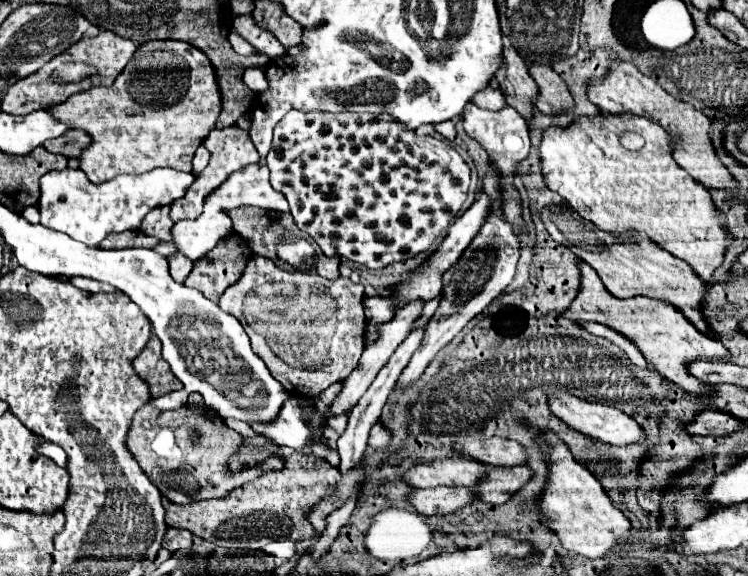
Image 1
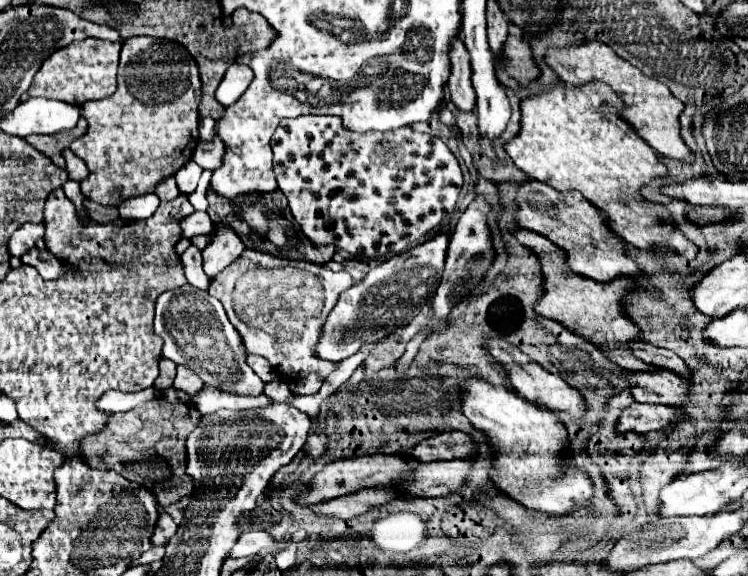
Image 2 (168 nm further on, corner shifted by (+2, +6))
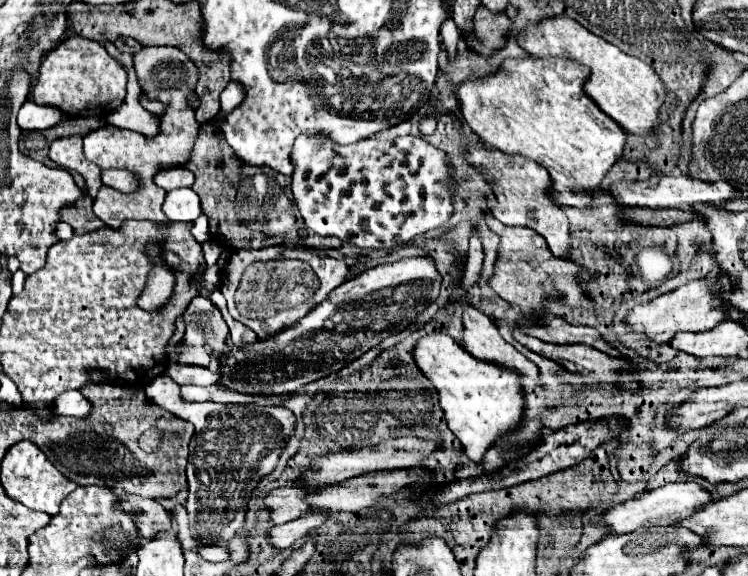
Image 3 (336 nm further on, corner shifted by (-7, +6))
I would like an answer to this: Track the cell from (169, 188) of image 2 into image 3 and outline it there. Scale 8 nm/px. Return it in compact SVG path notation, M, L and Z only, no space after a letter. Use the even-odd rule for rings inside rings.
M184 167L164 169L162 173L158 173L154 177L154 183L160 185L162 189L166 189L166 191L172 191L172 189L180 189L180 187L192 187L194 175Z

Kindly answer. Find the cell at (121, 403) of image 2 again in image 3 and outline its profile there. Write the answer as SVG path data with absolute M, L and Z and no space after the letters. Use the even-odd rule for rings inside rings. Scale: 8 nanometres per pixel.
M68 391L56 397L54 407L58 407L58 413L62 415L74 415L74 417L88 417L92 413L90 401L80 391Z

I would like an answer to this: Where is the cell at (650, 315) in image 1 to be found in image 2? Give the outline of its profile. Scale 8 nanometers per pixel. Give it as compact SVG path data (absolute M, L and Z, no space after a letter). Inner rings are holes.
M517 229L517 231L513 231L513 235L523 247L527 247L541 261L541 271L543 271L545 283L543 283L541 299L533 305L537 315L559 321L561 325L571 329L575 335L593 343L597 349L603 351L603 355L609 361L621 365L623 369L653 371L653 365L645 365L643 361L633 357L633 353L629 351L629 341L635 341L641 335L639 327L635 323L631 323L621 311L621 297L627 295L627 291L633 291L629 279L619 277L609 283L587 281L587 277L579 277L579 273L567 269L567 261L563 261L563 253L559 253L559 249L555 249L555 245L551 245L551 241L539 237L539 233L531 233L527 229Z

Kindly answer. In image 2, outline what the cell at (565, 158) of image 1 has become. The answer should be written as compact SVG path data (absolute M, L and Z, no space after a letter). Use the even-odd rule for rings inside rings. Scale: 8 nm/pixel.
M559 81L547 85L543 93L523 97L519 107L521 129L503 149L525 175L547 181L547 185L565 193L579 191L583 199L601 211L605 225L635 247L647 249L651 243L663 241L681 257L689 261L695 259L697 247L681 233L673 231L669 223L659 223L653 217L651 205L637 199L641 185L665 175L665 165L661 165L657 153L645 141L639 141L635 131L623 123L619 117L623 103L615 97L611 87L603 81L589 81L577 87ZM603 99L611 103L609 109L601 107Z

